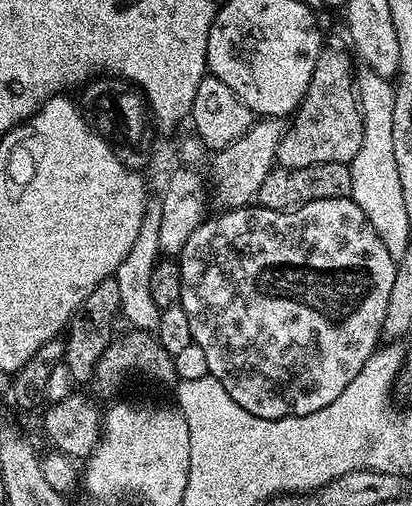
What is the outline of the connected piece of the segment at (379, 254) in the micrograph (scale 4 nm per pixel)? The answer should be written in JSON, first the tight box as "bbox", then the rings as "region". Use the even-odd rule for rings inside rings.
{"bbox":[180,196,396,419],"region":[[[351,196],[340,199],[316,199],[316,203],[308,203],[299,209],[243,207],[228,209],[217,215],[219,217],[207,216],[202,225],[196,227],[196,231],[192,231],[192,235],[188,235],[188,243],[184,243],[180,254],[180,275],[182,276],[182,300],[180,303],[188,315],[188,324],[192,327],[192,342],[201,347],[204,356],[208,359],[210,376],[215,377],[222,384],[224,391],[228,391],[228,395],[232,395],[232,399],[236,399],[236,403],[240,403],[240,407],[244,407],[244,411],[248,411],[260,419],[284,419],[285,417],[312,415],[312,411],[320,411],[324,407],[328,407],[328,403],[332,403],[332,399],[336,399],[336,395],[340,395],[340,391],[344,391],[344,387],[348,387],[348,383],[352,383],[352,379],[356,379],[356,375],[360,375],[360,367],[364,367],[364,363],[368,363],[374,350],[379,348],[384,327],[384,311],[388,311],[388,294],[392,291],[392,279],[396,279],[396,258],[388,251],[388,247],[384,247],[384,239],[380,239],[380,235],[374,230],[368,219],[368,215],[364,215],[364,211],[360,211],[360,207]]]}

